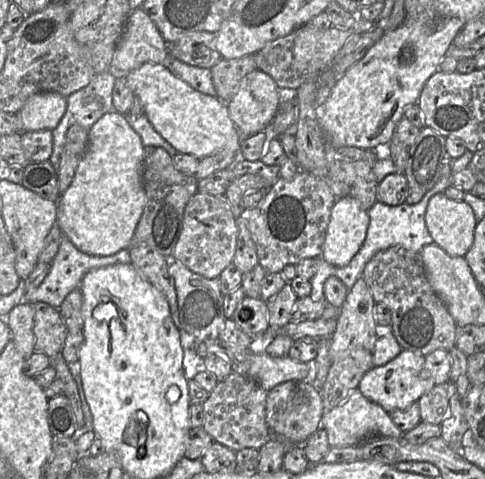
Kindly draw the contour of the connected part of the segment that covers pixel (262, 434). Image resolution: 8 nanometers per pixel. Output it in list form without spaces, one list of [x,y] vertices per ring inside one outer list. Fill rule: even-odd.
[[[232,372],[219,381],[203,403],[203,429],[218,442],[234,451],[261,448],[273,436],[266,422],[267,391],[247,375]]]

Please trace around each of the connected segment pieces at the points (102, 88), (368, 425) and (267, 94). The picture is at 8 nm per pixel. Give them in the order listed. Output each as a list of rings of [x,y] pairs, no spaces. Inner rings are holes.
[[[108,70],[97,74],[84,88],[67,97],[67,108],[59,124],[52,130],[52,153],[49,162],[55,172],[59,170],[60,156],[66,133],[73,124],[78,124],[87,132],[104,114],[114,111],[112,93],[116,77]]]
[[[358,388],[332,410],[323,414],[320,426],[326,431],[330,447],[346,447],[360,445],[377,437],[402,437],[403,432],[397,428],[389,413],[379,404],[367,399]]]
[[[255,69],[242,78],[237,93],[225,104],[242,139],[270,125],[281,107],[281,90],[271,76]]]

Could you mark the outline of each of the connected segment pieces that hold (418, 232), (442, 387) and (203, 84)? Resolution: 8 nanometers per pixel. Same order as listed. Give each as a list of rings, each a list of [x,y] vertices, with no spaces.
[[[441,177],[438,182],[425,193],[423,198],[415,204],[403,203],[398,206],[390,206],[382,202],[376,201],[368,210],[369,226],[366,237],[358,252],[351,261],[344,267],[336,267],[318,257],[318,268],[315,275],[309,280],[311,284],[311,293],[309,297],[315,302],[326,302],[326,308],[321,317],[337,318],[340,308],[330,305],[324,296],[323,288],[325,280],[330,276],[339,278],[346,288],[350,290],[359,278],[363,278],[363,270],[370,259],[379,251],[385,250],[392,246],[401,246],[407,250],[419,253],[420,250],[433,242],[426,223],[425,213],[430,199],[452,185],[451,178]]]
[[[455,383],[435,385],[417,401],[422,422],[441,425],[449,413],[450,397],[456,392]]]
[[[170,55],[164,61],[164,66],[193,89],[209,96],[217,95],[210,69],[188,65]]]

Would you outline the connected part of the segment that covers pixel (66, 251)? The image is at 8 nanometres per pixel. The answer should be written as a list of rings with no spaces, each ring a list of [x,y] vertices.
[[[61,232],[58,250],[52,260],[47,275],[40,285],[35,289],[26,290],[23,295],[23,302],[32,303],[36,301],[48,303],[50,306],[59,309],[63,300],[69,293],[79,288],[84,275],[90,270],[106,267],[114,264],[131,263],[128,249],[122,249],[111,256],[93,256],[78,250],[72,242]]]

